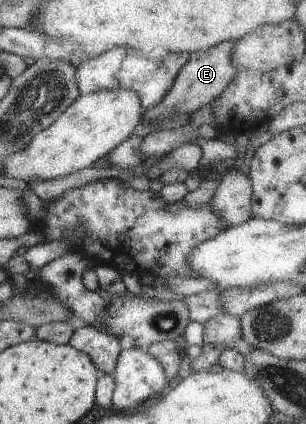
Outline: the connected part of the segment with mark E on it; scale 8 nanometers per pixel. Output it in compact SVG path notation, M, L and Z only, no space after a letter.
M220 42L207 50L189 53L187 62L179 69L173 84L165 93L165 96L141 115L141 122L151 122L159 116L173 116L173 114L191 114L194 110L205 106L211 100L217 98L227 82L235 76L236 68L231 64L231 50L234 42Z

